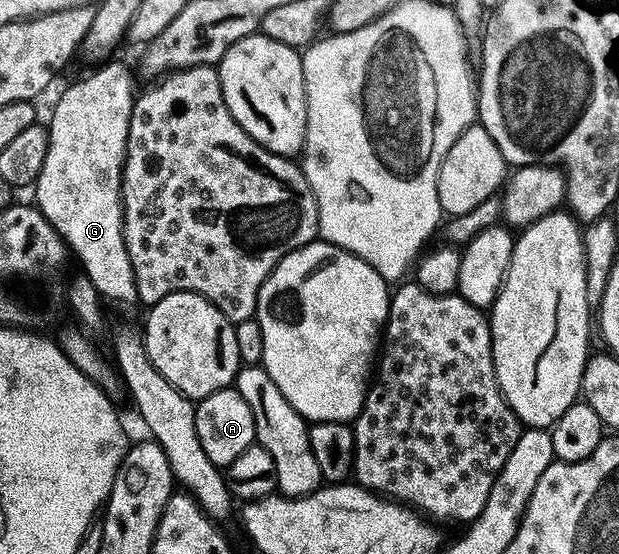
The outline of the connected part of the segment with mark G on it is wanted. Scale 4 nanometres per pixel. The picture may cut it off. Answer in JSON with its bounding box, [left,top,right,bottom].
[35,78,137,305]

